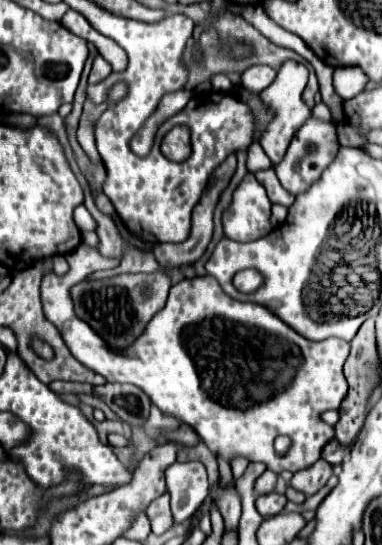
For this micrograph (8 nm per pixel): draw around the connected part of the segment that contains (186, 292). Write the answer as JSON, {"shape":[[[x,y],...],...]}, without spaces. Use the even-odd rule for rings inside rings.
{"shape":[[[86,243],[78,245],[72,253],[66,255],[70,263],[70,271],[64,277],[56,273],[46,273],[42,279],[42,307],[46,317],[56,325],[62,339],[66,341],[70,353],[84,363],[88,369],[106,377],[106,381],[124,381],[132,385],[140,385],[144,393],[152,399],[152,403],[162,409],[162,413],[180,419],[182,423],[196,429],[206,447],[226,461],[234,457],[244,457],[248,461],[262,461],[274,473],[284,469],[296,473],[304,467],[310,467],[320,459],[322,447],[334,439],[334,427],[322,421],[322,413],[328,409],[338,409],[344,395],[348,393],[348,383],[342,373],[342,365],[348,357],[350,345],[340,339],[324,339],[320,343],[308,341],[290,329],[282,319],[278,319],[270,309],[258,303],[242,303],[228,297],[214,277],[194,277],[192,281],[180,281],[170,289],[170,297],[166,307],[152,317],[150,325],[144,329],[142,337],[138,337],[136,345],[130,345],[124,353],[110,351],[100,337],[74,313],[74,303],[70,297],[70,285],[84,281],[98,269],[112,269],[118,265],[116,259],[104,257],[98,247],[90,247]],[[278,435],[288,435],[292,439],[292,447],[284,457],[274,453],[274,439]]]}

